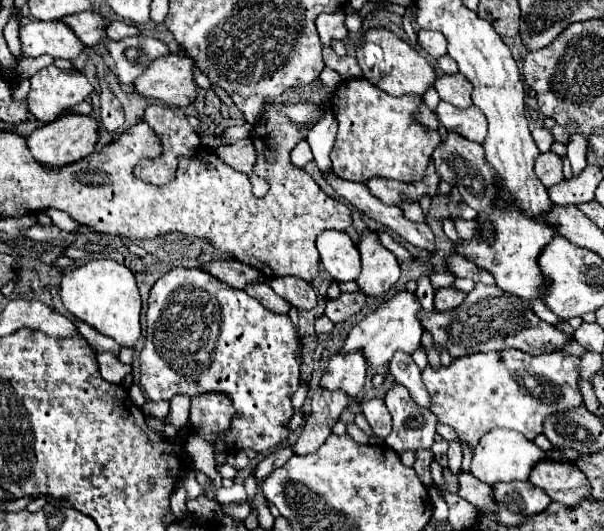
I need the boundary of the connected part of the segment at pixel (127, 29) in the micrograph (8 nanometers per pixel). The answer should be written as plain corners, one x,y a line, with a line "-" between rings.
112,20
106,28
106,36
110,40
122,40
128,36
138,36
138,34
140,34
140,30
134,24
126,24
122,20

